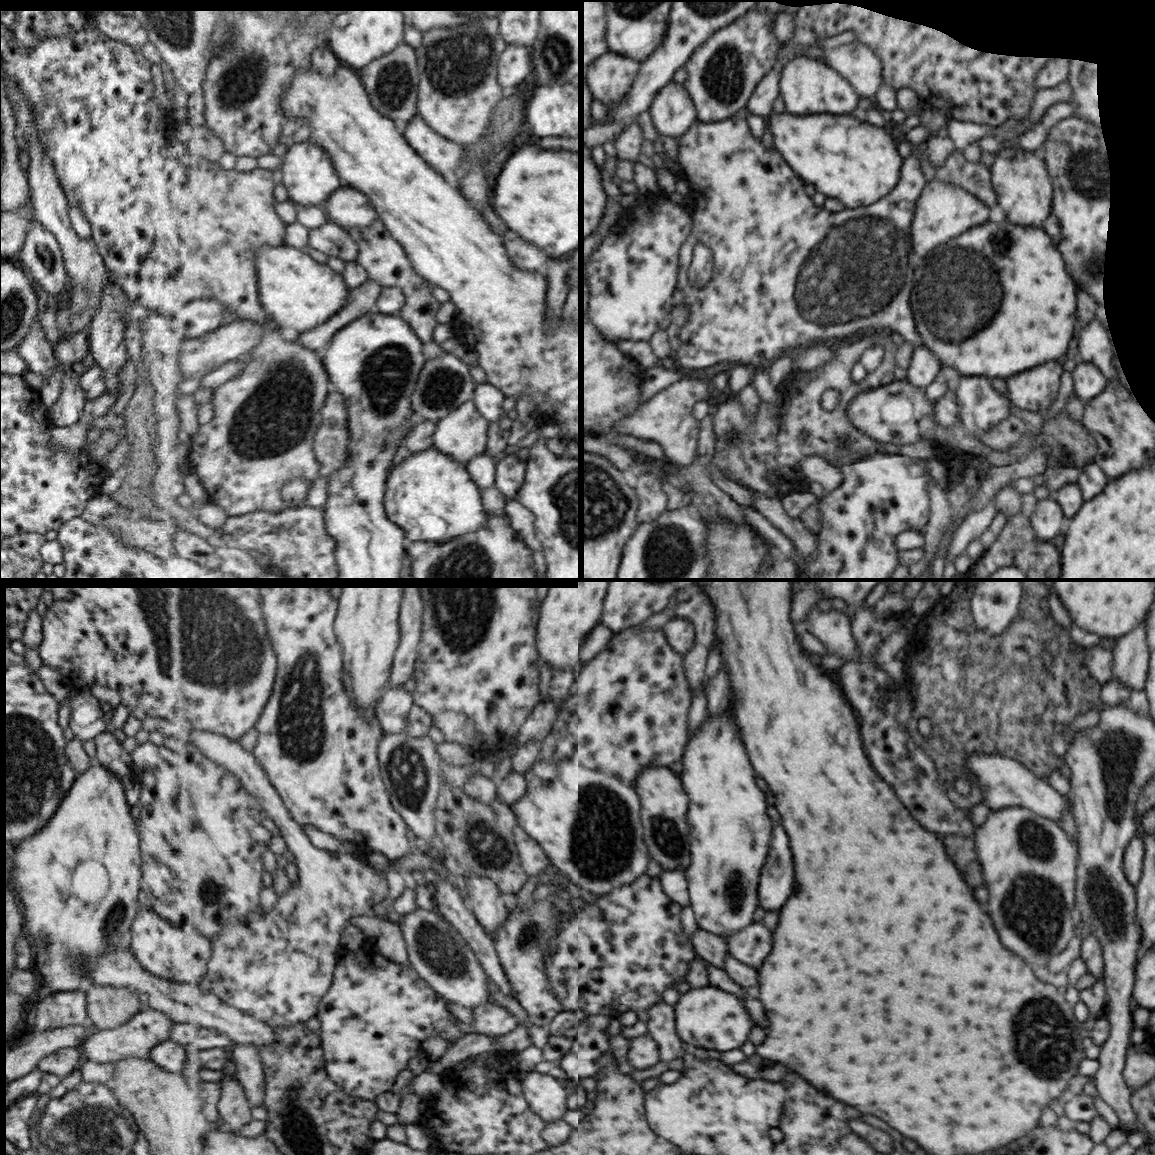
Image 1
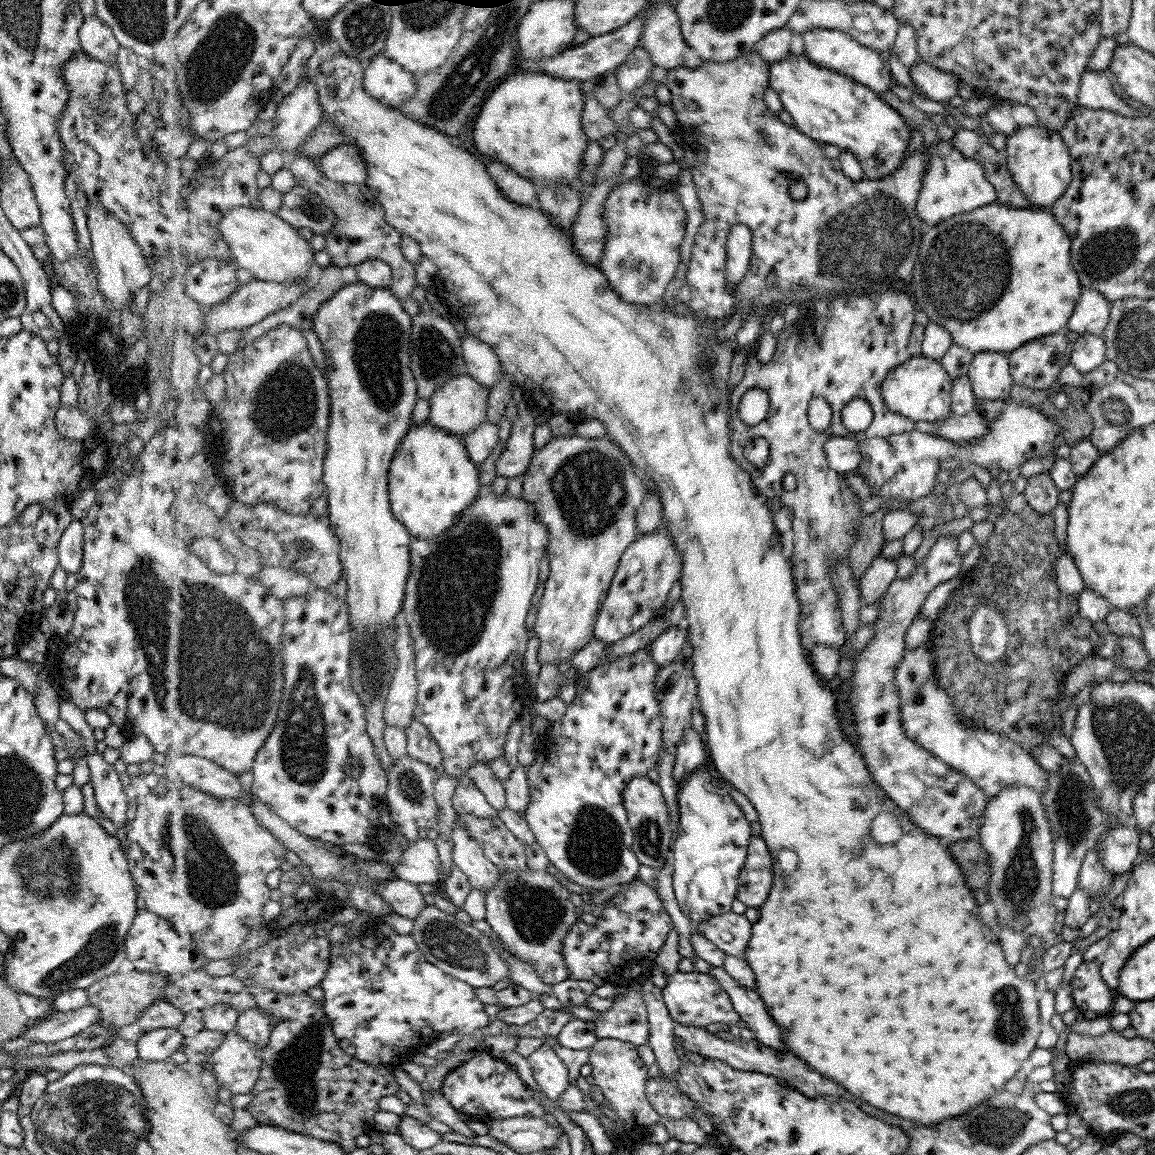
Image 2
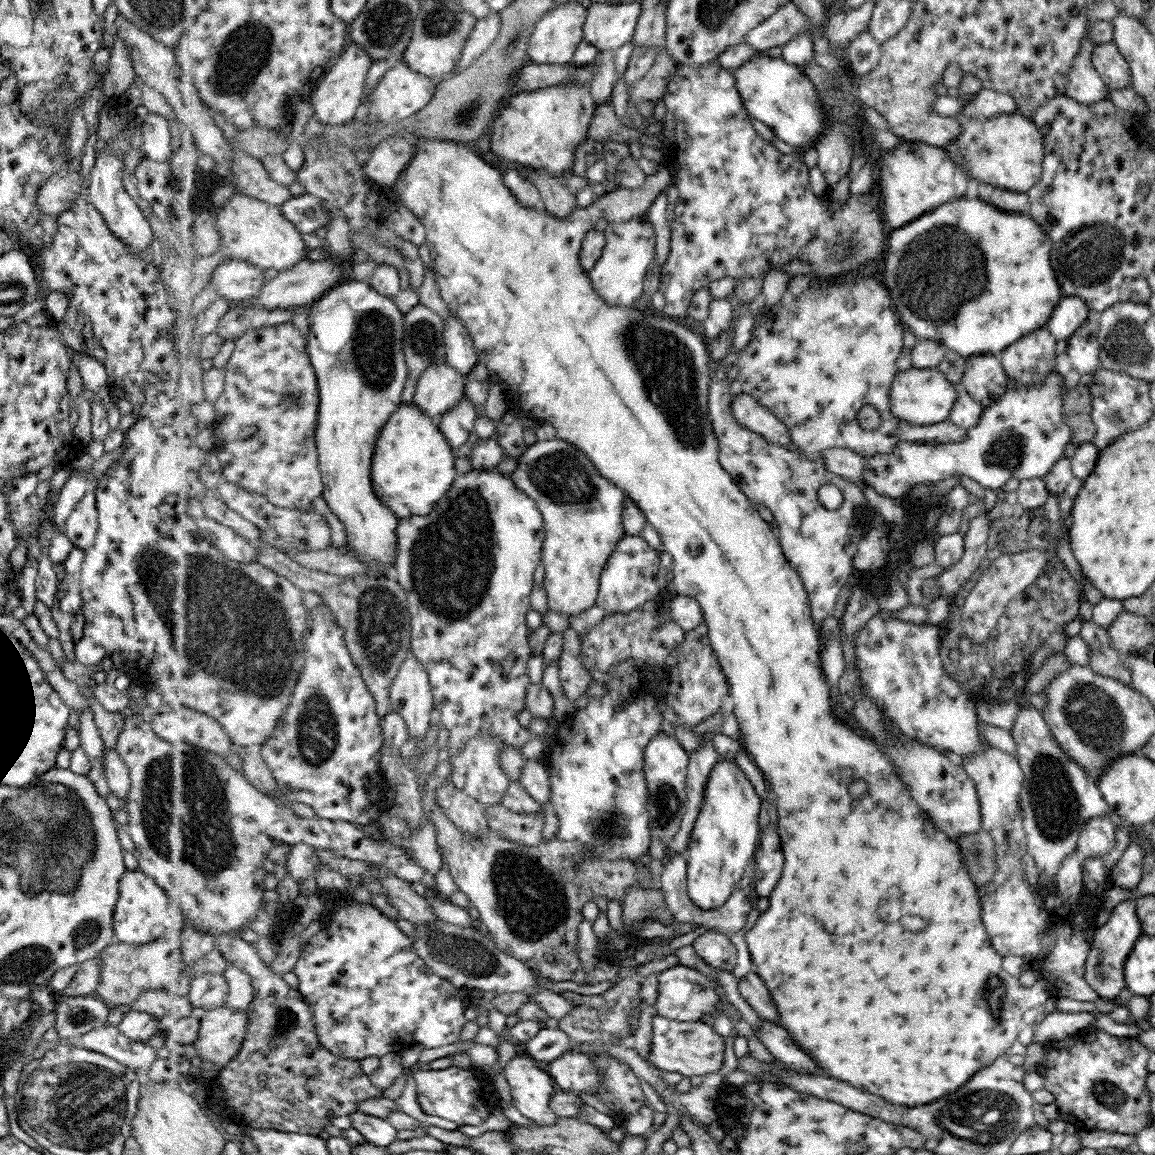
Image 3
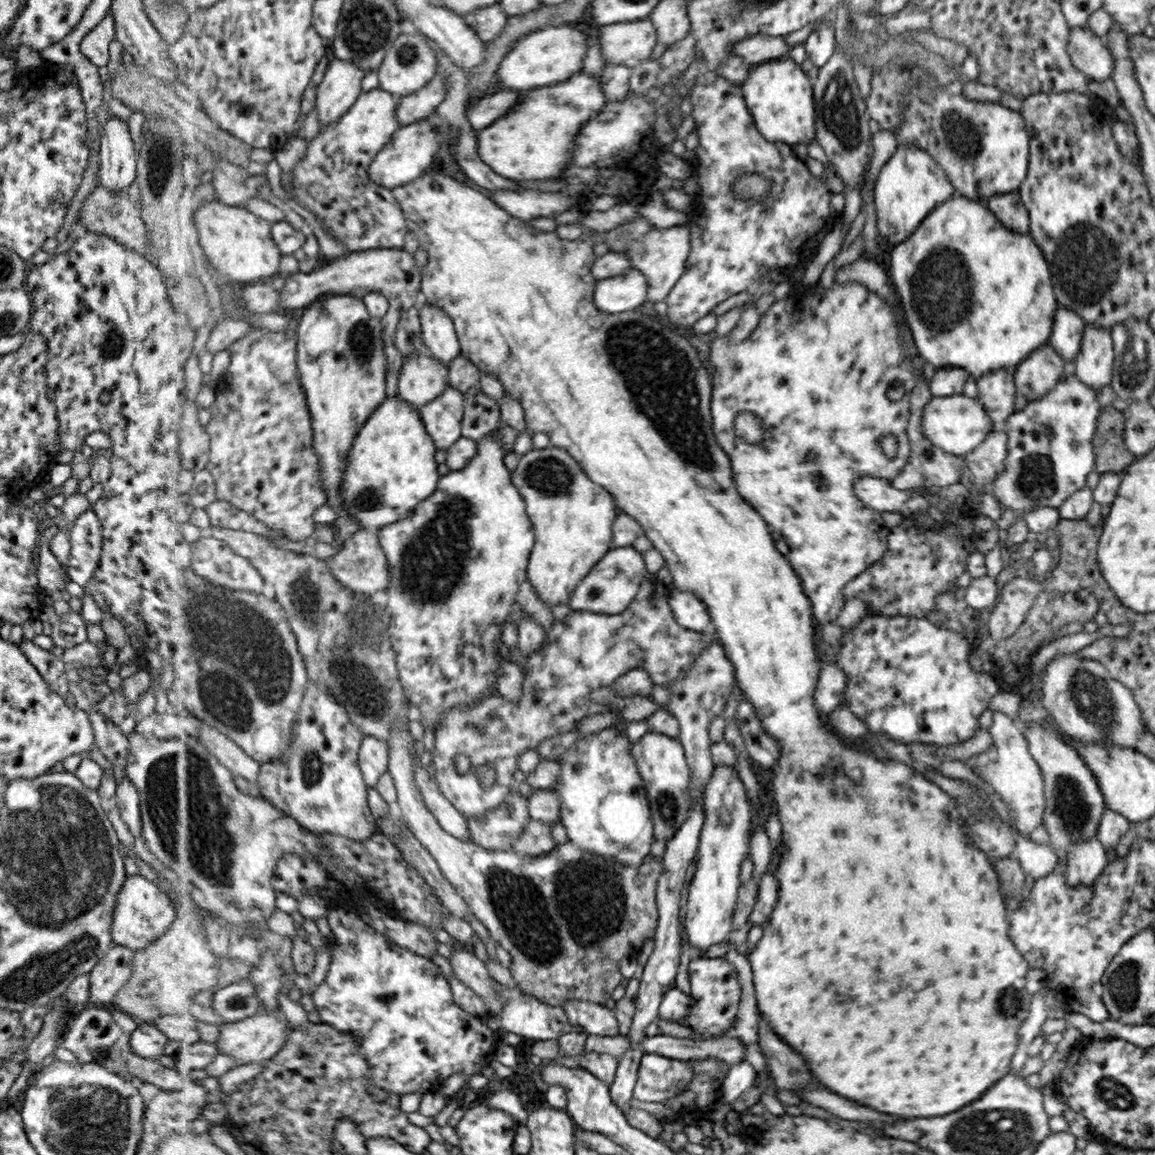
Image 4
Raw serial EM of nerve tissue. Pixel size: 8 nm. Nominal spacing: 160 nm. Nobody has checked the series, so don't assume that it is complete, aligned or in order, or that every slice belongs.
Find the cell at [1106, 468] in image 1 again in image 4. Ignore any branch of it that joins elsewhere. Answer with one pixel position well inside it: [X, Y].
[1144, 427]

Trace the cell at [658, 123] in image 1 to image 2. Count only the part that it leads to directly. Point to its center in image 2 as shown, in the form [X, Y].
[664, 39]

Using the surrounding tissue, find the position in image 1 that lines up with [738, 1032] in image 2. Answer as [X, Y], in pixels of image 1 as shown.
[750, 1052]

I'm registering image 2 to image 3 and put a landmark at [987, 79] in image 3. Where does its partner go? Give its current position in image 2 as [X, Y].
[1011, 85]

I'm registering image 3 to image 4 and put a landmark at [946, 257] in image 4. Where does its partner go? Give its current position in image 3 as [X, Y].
[941, 243]

